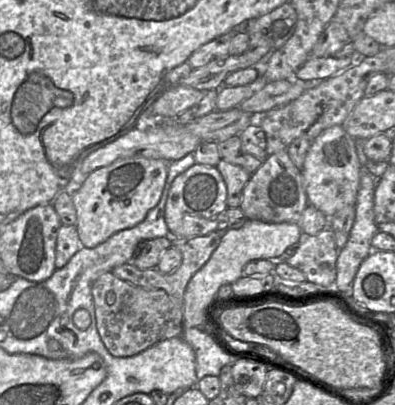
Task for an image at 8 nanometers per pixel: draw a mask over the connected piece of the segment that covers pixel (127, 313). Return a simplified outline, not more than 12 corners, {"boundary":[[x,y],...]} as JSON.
{"boundary":[[106,272],[97,331],[116,357],[183,332],[183,302]]}

